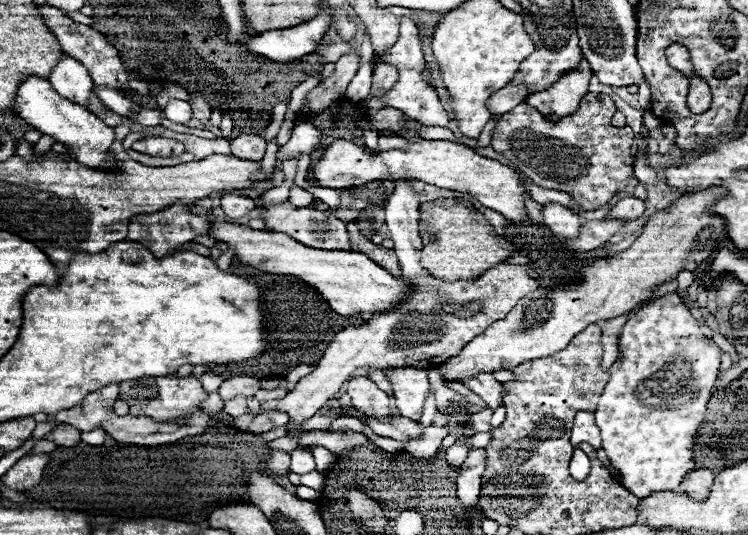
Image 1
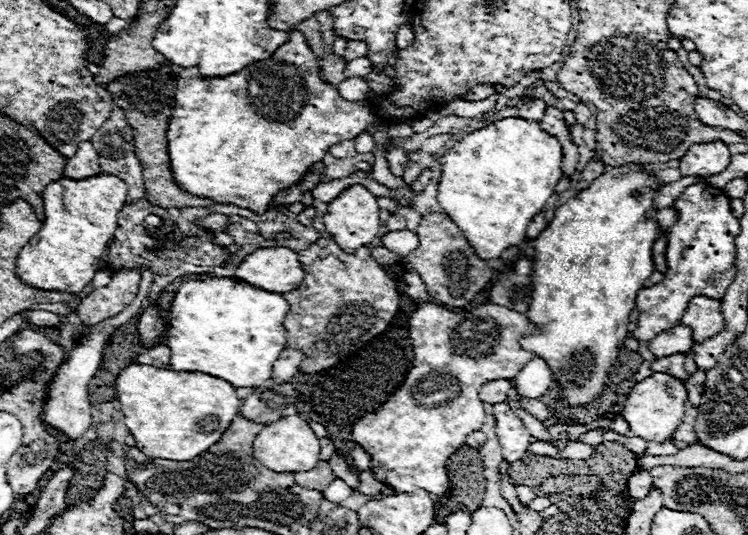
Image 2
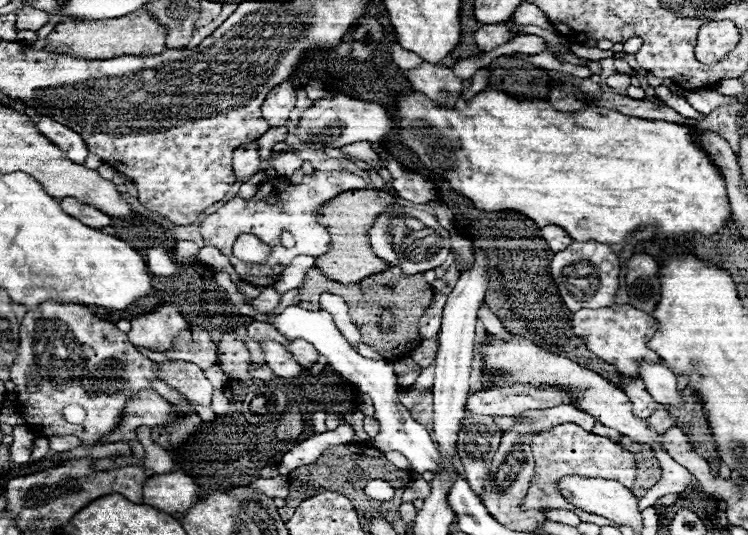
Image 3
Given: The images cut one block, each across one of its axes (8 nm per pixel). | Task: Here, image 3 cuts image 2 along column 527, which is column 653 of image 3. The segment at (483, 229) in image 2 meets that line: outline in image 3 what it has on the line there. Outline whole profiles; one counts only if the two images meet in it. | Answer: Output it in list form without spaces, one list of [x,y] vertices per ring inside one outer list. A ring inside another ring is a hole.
[[[486,88],[470,102],[462,98],[454,108],[440,108],[420,92],[398,98],[396,110],[402,142],[412,148],[430,170],[444,170],[452,188],[486,212],[516,210],[540,228],[556,224],[574,240],[622,244],[642,226],[652,226],[656,236],[672,238],[698,232],[718,234],[732,216],[726,180],[710,156],[696,142],[688,126],[624,116],[616,110],[588,106],[576,116],[556,112],[544,100],[514,100],[500,90]]]

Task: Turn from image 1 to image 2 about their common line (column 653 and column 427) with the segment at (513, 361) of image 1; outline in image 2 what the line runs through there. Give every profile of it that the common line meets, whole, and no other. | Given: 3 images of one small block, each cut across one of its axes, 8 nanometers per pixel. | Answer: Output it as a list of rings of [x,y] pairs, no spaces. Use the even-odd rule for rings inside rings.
[[[432,212],[422,216],[418,226],[418,240],[420,246],[410,252],[404,262],[420,274],[422,282],[426,284],[426,292],[434,302],[450,310],[464,308],[492,280],[494,268],[490,268],[486,260],[480,260],[476,256],[474,248],[446,214]]]

